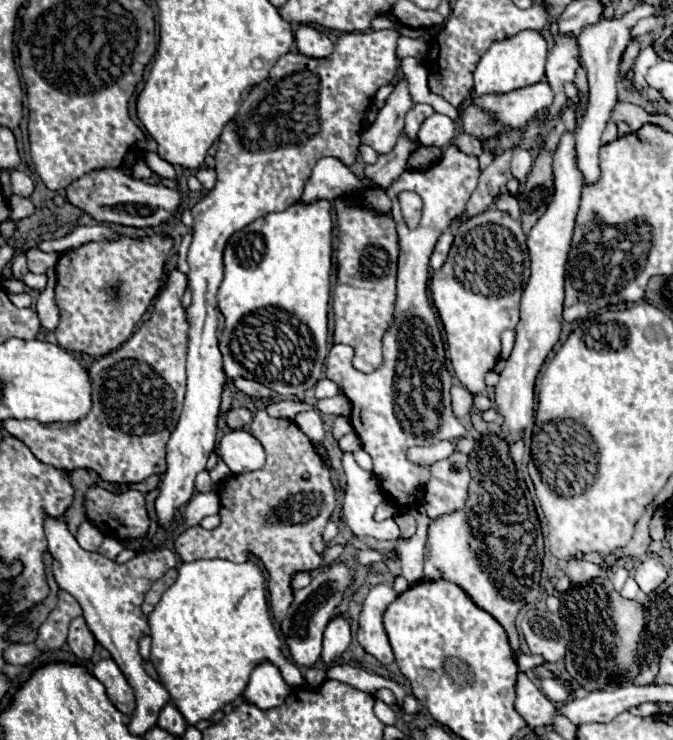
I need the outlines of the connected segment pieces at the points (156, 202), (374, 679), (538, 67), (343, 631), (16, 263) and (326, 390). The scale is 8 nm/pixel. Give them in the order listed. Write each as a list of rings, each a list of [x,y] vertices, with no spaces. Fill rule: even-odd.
[[[106,168],[84,174],[66,188],[66,198],[70,204],[74,204],[76,208],[80,208],[98,222],[124,224],[136,228],[150,228],[168,222],[168,218],[176,214],[180,204],[180,194],[176,190],[166,188],[162,184],[148,184],[142,180],[134,180],[120,168]]]
[[[334,664],[326,670],[326,676],[328,678],[334,678],[334,680],[340,680],[340,682],[346,682],[358,690],[364,690],[364,692],[370,692],[374,694],[378,688],[390,688],[396,696],[396,702],[402,704],[406,692],[400,684],[396,684],[394,680],[388,680],[388,678],[382,678],[378,674],[370,674],[366,672],[364,668],[360,666],[354,666],[354,664]]]
[[[522,30],[516,36],[492,42],[488,52],[480,58],[474,70],[474,96],[482,96],[488,92],[512,92],[516,88],[524,88],[536,84],[544,78],[544,62],[548,54],[548,44],[544,36],[536,30]]]
[[[334,616],[326,630],[324,630],[324,644],[322,644],[322,660],[326,664],[334,662],[344,650],[348,648],[352,640],[352,628],[350,622],[344,616]]]
[[[18,254],[18,256],[14,256],[14,260],[12,260],[12,274],[14,274],[14,278],[22,278],[22,276],[26,276],[28,274],[28,268],[26,268],[26,256],[24,254]]]
[[[322,378],[316,384],[316,398],[330,398],[330,396],[336,396],[338,392],[340,392],[340,386],[330,378]]]

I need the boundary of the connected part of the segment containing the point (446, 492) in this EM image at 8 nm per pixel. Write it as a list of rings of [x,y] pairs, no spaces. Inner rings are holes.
[[[454,452],[452,456],[438,460],[430,466],[430,480],[426,484],[424,508],[432,520],[442,516],[444,512],[464,508],[470,484],[470,472],[466,464],[468,456],[462,452]]]

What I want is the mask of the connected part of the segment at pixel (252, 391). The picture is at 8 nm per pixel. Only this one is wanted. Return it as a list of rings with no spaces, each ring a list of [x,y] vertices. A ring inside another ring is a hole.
[[[234,378],[234,386],[236,386],[238,390],[242,390],[242,392],[246,392],[246,394],[252,396],[252,398],[268,398],[268,396],[270,396],[270,390],[268,390],[264,384],[256,382],[256,380]]]

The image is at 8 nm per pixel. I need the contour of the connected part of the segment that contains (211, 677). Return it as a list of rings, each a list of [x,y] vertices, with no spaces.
[[[196,560],[182,564],[176,582],[162,594],[156,608],[148,614],[152,628],[152,662],[156,666],[162,686],[168,690],[172,704],[182,712],[188,724],[212,718],[228,702],[236,700],[250,678],[256,664],[270,660],[280,666],[280,672],[288,686],[302,686],[304,678],[296,664],[284,658],[280,650],[280,638],[272,624],[266,604],[266,582],[254,562],[236,564],[230,560]]]

